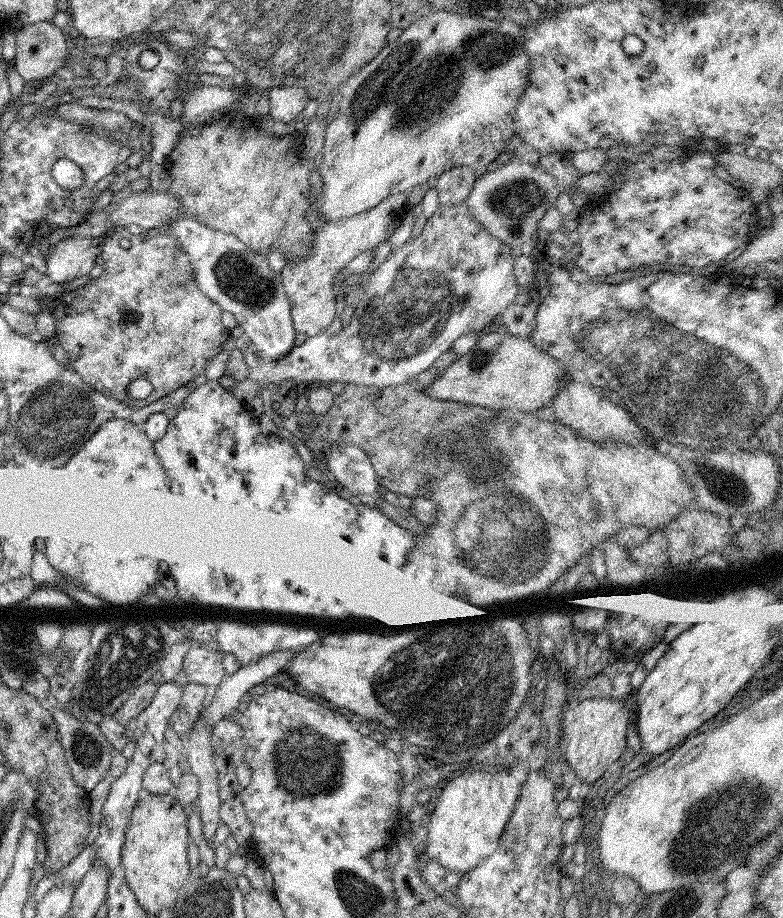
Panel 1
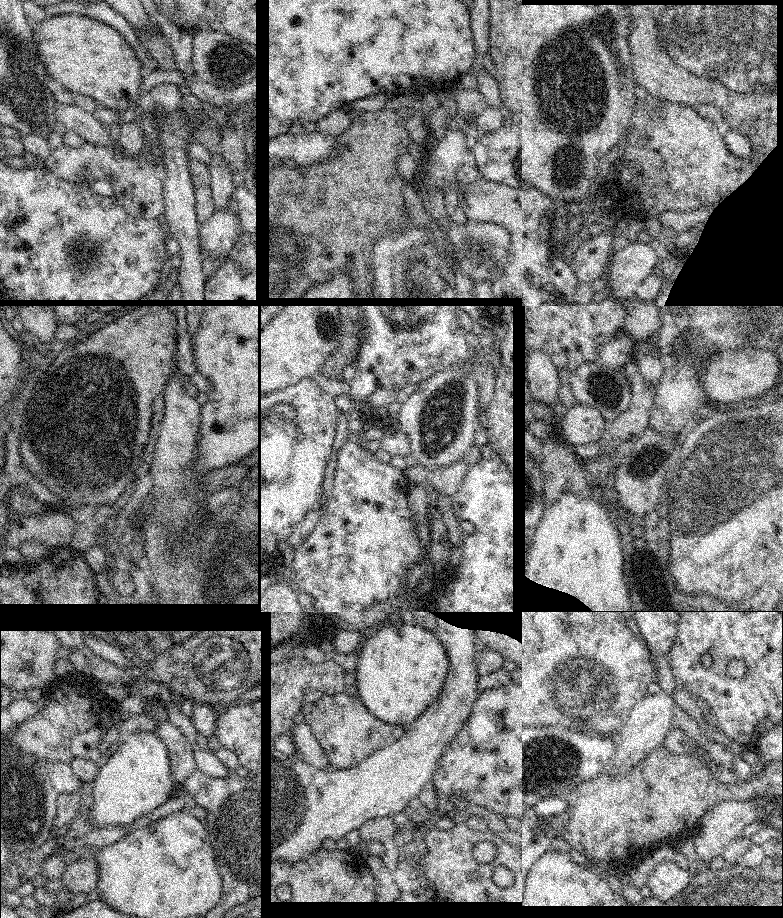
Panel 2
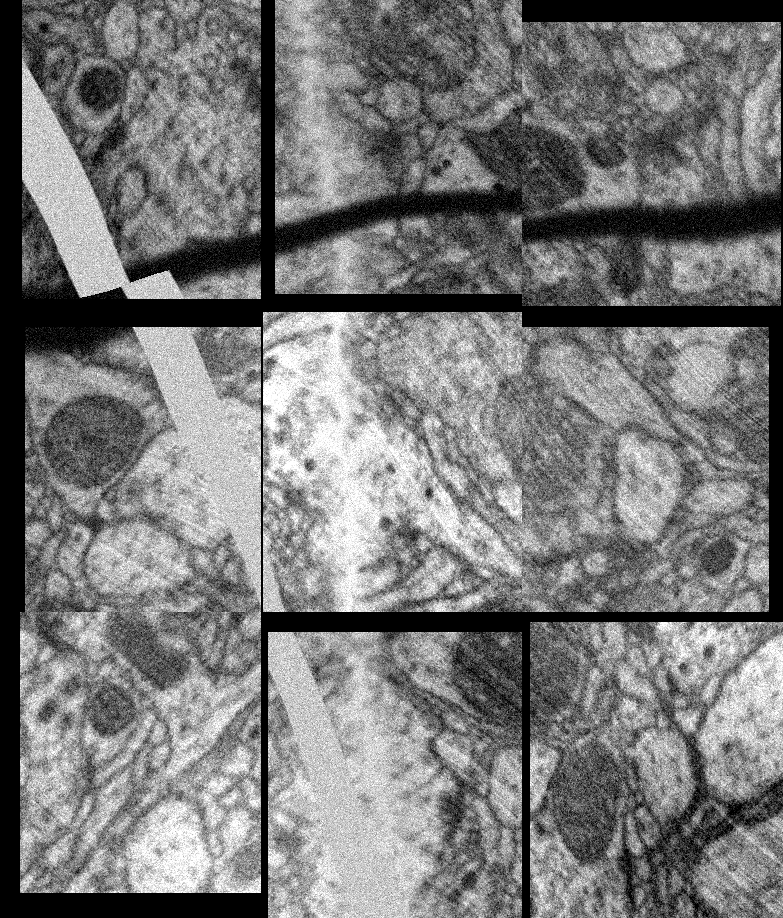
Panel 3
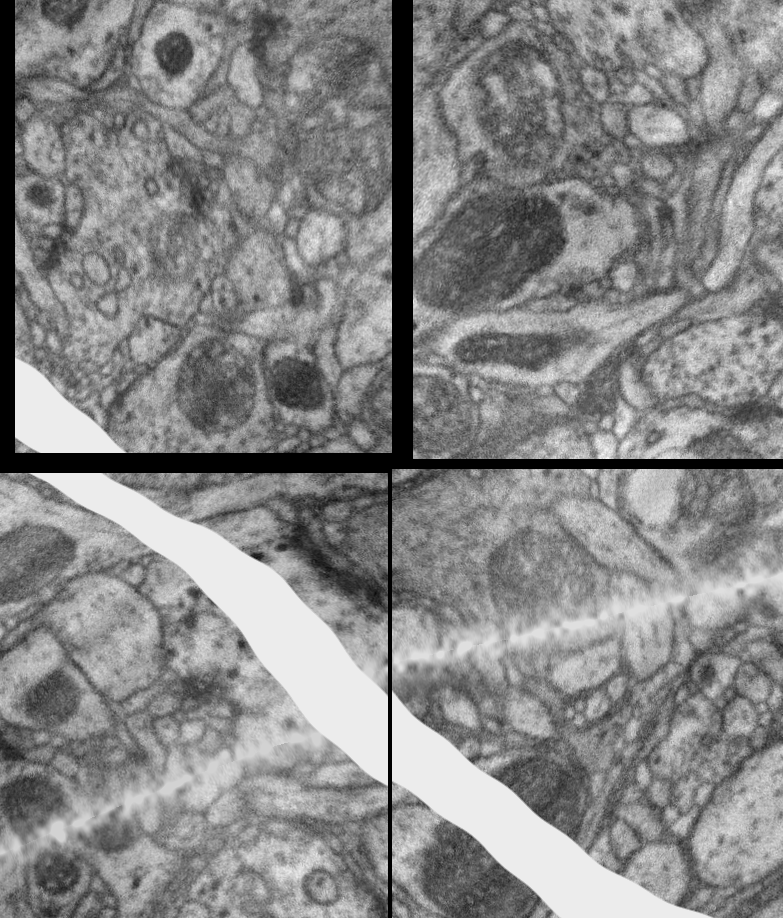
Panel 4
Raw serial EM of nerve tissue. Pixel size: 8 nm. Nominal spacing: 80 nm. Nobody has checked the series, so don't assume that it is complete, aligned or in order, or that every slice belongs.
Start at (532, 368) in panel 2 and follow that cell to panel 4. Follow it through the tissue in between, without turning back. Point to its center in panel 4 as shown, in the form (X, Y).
(740, 720)

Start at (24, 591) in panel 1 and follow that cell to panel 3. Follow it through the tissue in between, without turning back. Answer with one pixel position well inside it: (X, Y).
(76, 544)

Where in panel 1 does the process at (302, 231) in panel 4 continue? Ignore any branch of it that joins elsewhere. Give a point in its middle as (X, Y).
(287, 103)

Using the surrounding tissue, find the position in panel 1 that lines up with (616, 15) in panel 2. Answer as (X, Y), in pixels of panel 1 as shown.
(339, 114)

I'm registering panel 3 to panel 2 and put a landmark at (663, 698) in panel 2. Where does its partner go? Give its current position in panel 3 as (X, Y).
(255, 217)

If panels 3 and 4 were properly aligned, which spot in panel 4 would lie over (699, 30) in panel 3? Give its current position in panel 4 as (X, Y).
(699, 105)

